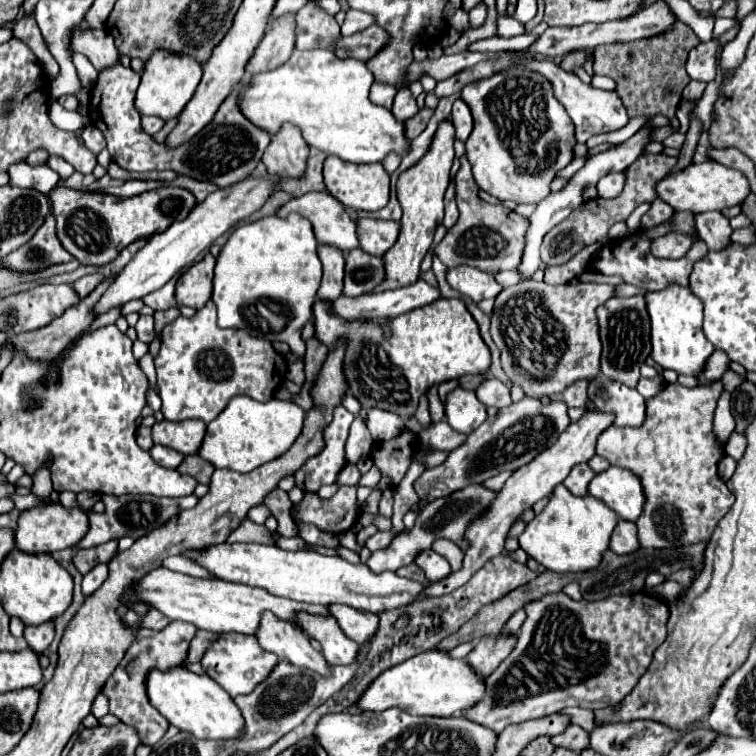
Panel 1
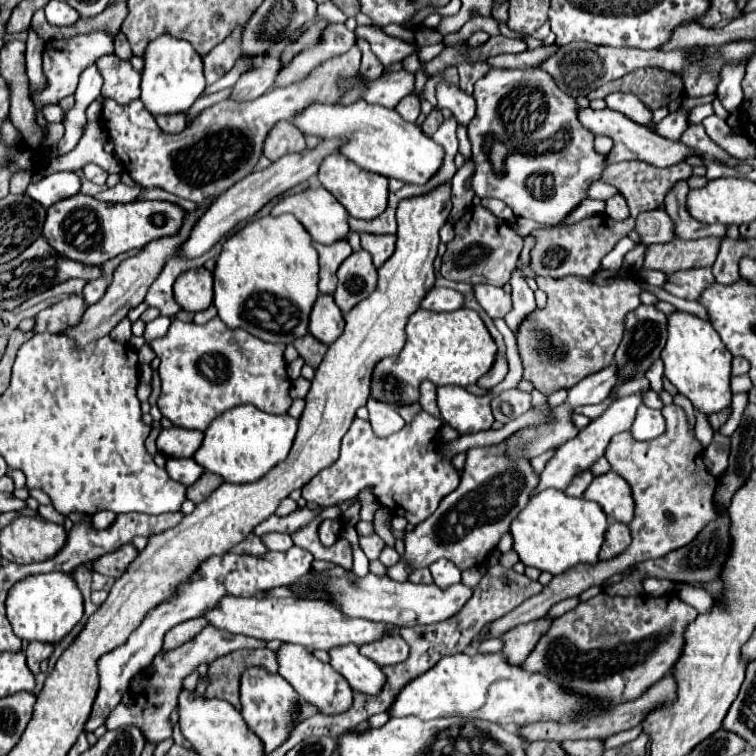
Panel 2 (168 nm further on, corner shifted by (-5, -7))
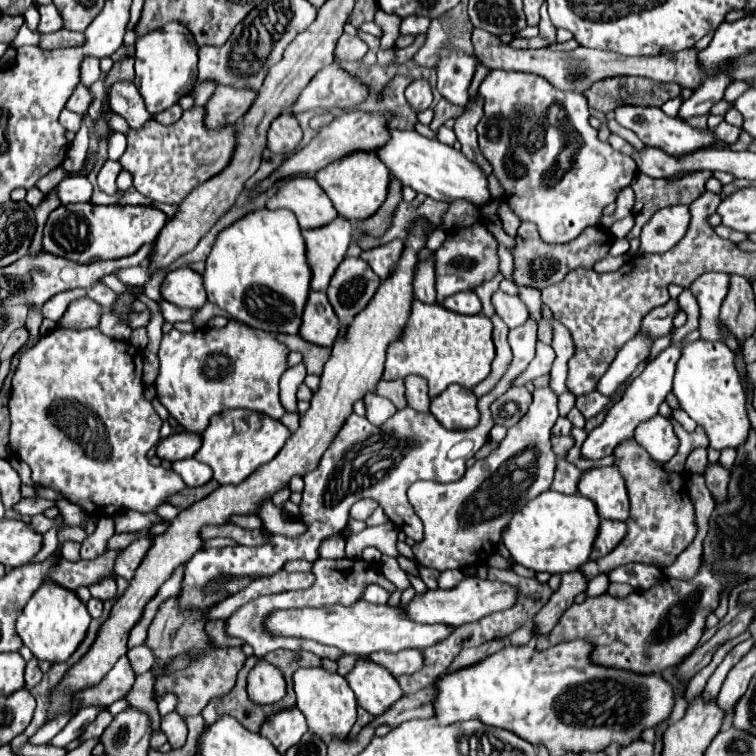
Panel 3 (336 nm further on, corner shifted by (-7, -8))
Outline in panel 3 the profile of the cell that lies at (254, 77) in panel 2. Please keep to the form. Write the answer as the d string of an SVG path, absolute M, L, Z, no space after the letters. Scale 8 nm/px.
M217 86L211 100L205 104L207 126L219 128L227 122L237 122L247 114L255 98L255 90L235 90L233 86Z

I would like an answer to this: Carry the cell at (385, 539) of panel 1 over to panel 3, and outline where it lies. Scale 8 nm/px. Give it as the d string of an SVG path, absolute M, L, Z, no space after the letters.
M383 556L381 558L381 572L383 576L393 582L399 590L405 590L409 586L409 580L407 580L407 574L401 570L401 566L397 564L397 560L393 556Z

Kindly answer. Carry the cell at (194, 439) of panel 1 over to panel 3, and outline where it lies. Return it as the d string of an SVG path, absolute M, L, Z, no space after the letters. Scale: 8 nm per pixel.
M175 432L157 444L157 456L161 460L185 460L193 458L201 446L201 434L195 432Z

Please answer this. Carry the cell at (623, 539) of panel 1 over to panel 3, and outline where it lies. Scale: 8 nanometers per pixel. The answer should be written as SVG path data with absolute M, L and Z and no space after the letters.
M603 520L599 526L599 534L593 544L591 558L603 558L607 556L627 534L627 524L625 522L613 522L613 520Z

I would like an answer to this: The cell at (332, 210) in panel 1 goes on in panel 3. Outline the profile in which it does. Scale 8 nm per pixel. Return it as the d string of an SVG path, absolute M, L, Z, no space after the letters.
M295 176L291 178L269 202L267 208L287 208L291 210L301 230L315 230L323 228L333 222L339 214L333 208L327 194L321 190L315 178L311 176Z

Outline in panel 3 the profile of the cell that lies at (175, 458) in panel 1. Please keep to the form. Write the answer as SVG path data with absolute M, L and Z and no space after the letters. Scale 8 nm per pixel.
M189 458L189 460L179 460L179 462L173 462L173 470L183 478L183 482L187 486L203 486L211 480L213 472L207 464L201 464L197 462L195 458Z

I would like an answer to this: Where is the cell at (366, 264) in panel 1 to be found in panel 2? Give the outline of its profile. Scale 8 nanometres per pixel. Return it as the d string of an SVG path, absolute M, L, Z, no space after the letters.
M363 249L351 253L351 257L347 257L337 269L337 279L339 281L333 297L337 307L347 313L359 301L369 297L377 285L377 271L371 263L369 253L365 253Z

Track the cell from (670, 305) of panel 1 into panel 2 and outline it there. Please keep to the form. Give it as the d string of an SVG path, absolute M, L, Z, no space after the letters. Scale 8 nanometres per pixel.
M675 311L669 319L669 339L661 353L665 363L665 377L677 387L681 395L685 395L693 407L705 415L719 413L731 407L731 359L733 355L725 349L717 331L709 321L703 321L695 315Z

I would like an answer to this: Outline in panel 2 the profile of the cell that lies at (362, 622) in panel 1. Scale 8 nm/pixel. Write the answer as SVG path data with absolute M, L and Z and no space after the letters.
M385 637L385 641L377 641L377 645L365 645L359 651L379 667L397 665L409 657L409 645L403 641L403 637Z

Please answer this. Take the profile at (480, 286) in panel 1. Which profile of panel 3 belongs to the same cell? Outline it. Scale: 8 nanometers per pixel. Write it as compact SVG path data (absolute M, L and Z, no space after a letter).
M497 290L491 298L497 316L509 326L509 328L517 328L527 320L527 306L519 300L519 296L509 296L501 290Z

